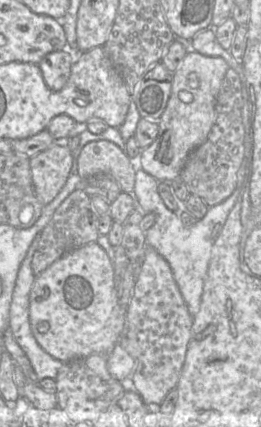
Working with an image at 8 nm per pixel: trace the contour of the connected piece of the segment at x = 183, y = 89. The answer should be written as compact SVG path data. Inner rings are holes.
M190 50L173 73L172 88L167 106L157 120L159 133L155 141L141 150L140 167L158 181L172 181L180 177L190 153L201 145L216 120L217 96L229 69L221 57L205 56Z

